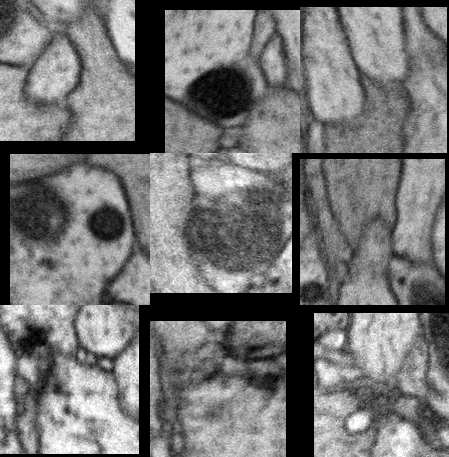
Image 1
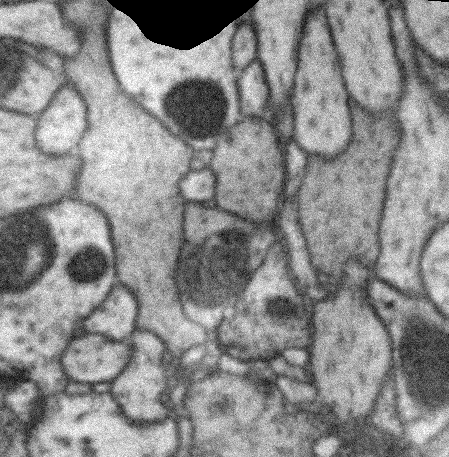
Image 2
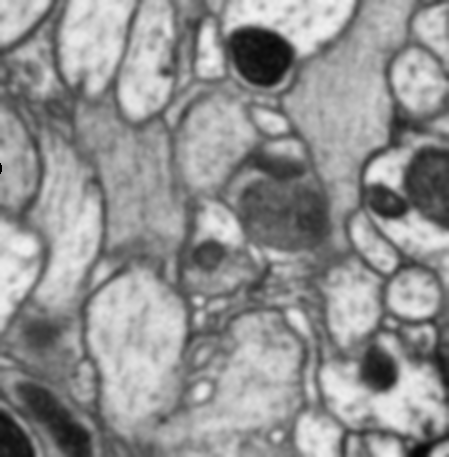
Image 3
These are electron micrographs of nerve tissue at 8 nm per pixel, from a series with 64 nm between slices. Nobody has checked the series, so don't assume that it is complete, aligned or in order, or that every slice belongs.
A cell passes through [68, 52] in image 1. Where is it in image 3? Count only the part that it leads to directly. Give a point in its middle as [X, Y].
[417, 80]

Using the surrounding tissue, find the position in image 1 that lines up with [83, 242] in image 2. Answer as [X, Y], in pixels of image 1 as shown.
[98, 200]

